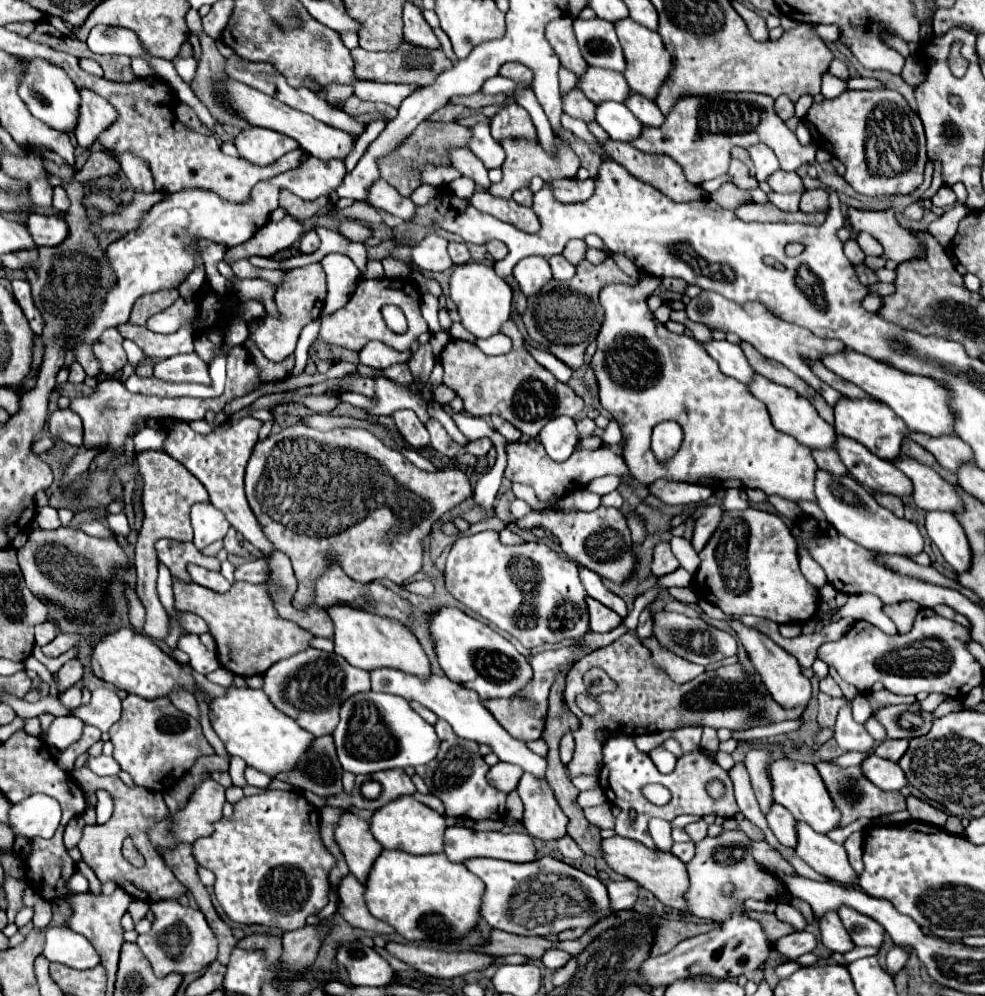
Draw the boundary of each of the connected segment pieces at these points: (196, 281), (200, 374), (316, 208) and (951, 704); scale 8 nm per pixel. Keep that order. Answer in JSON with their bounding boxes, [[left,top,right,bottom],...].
[[178,254,205,298],[154,352,212,384],[280,192,328,220],[932,700,968,718]]

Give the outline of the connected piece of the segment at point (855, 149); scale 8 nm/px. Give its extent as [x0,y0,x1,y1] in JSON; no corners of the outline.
[804,90,926,196]

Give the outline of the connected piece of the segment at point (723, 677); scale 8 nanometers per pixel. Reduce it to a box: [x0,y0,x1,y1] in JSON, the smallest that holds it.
[564,634,792,778]

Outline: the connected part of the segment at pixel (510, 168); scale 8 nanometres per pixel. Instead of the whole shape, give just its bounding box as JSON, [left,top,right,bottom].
[488,138,580,198]

